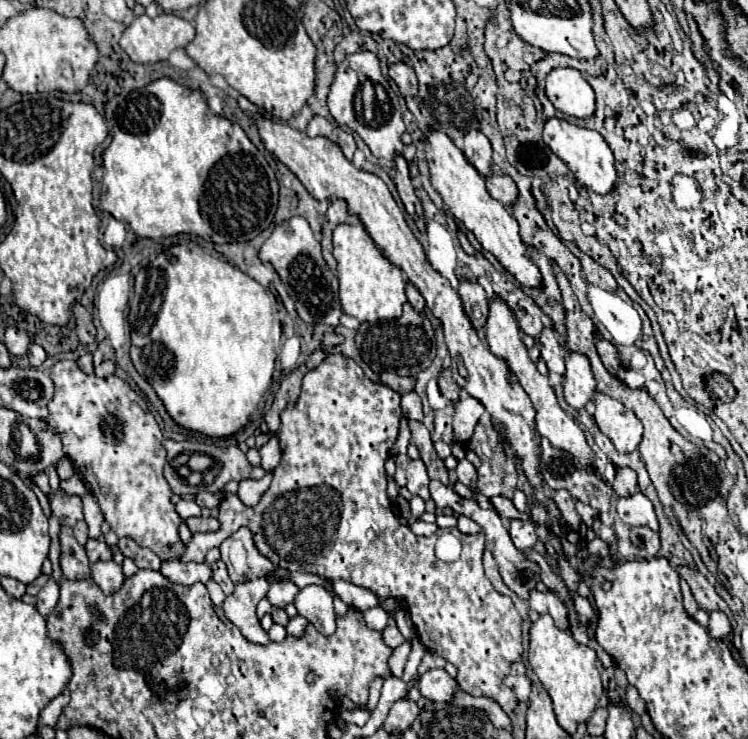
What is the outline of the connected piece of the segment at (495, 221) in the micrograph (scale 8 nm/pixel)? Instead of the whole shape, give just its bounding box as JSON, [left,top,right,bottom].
[426,129,540,287]

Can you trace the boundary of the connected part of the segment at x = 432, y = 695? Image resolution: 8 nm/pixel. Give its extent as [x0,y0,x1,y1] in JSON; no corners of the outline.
[420,669,458,703]

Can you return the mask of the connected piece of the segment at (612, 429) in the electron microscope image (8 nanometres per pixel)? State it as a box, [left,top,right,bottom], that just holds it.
[594,393,642,453]

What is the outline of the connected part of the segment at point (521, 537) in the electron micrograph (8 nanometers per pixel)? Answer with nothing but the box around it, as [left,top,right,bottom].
[510,519,538,551]

